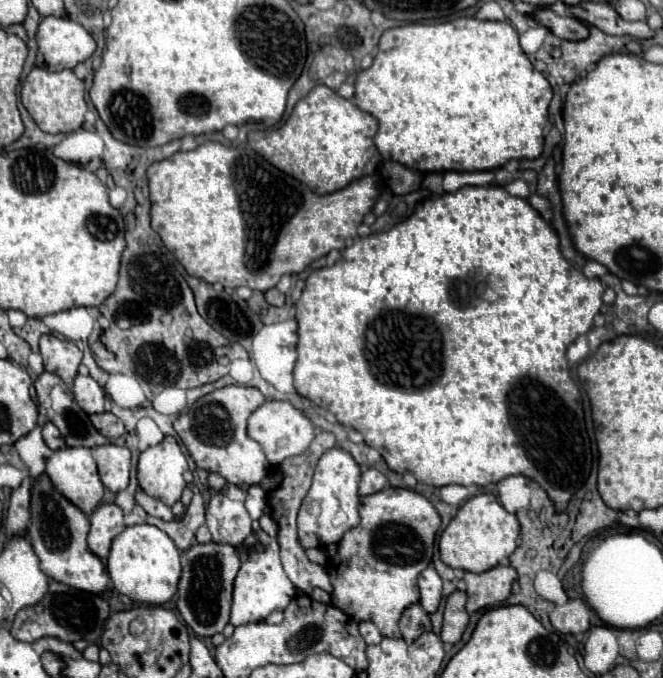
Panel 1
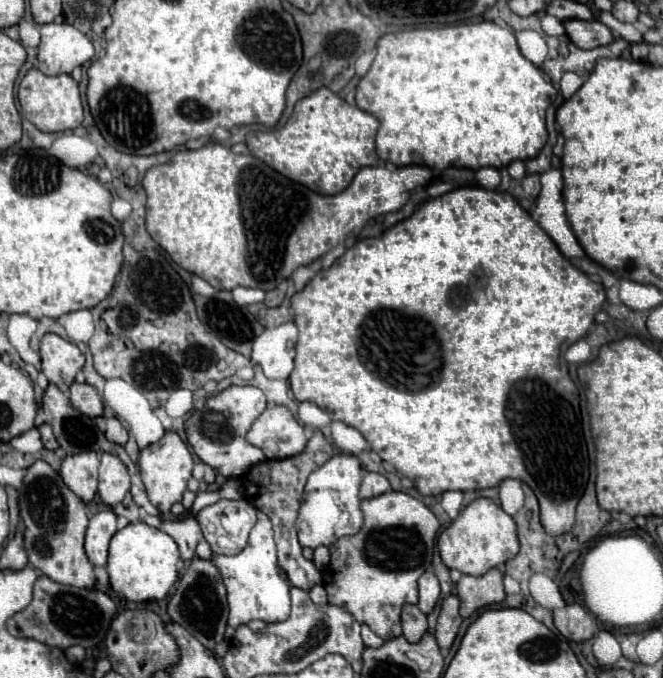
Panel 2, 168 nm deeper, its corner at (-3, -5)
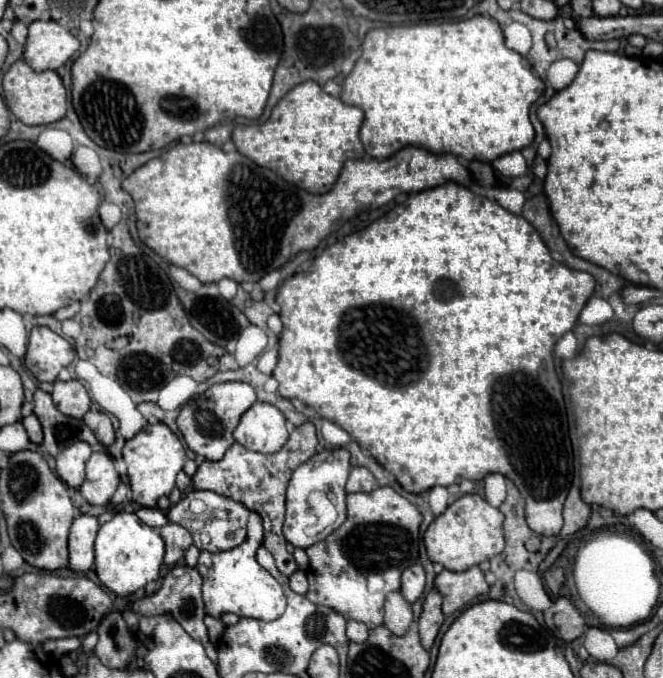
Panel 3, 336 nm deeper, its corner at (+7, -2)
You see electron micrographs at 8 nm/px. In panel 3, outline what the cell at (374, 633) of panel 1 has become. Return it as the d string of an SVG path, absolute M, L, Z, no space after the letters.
M348 620L348 626L346 626L346 634L352 642L364 642L368 638L368 628L366 624L362 622L356 622L356 620Z

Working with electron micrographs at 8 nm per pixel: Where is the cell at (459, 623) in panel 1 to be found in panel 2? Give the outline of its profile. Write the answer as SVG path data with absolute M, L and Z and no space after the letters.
M448 595L442 601L442 611L440 611L438 625L436 625L436 641L440 649L450 649L458 635L458 629L462 625L458 607L460 607L460 599L456 595Z

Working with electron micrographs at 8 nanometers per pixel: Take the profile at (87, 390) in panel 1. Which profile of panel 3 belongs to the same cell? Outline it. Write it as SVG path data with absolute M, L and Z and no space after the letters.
M70 380L70 382L56 382L52 390L52 400L56 402L56 408L62 414L68 414L72 418L82 418L90 410L90 396L82 382Z

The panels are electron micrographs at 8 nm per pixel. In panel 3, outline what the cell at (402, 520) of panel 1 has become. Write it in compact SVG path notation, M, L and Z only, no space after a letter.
M376 488L372 492L348 494L346 498L346 522L338 526L326 540L306 548L310 558L308 568L308 594L310 602L328 606L344 618L364 622L368 628L376 628L384 622L384 598L386 594L400 590L400 574L418 560L418 538L420 538L422 514L404 496L392 488Z

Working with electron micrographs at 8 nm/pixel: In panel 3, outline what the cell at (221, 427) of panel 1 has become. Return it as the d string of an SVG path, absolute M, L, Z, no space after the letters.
M222 382L208 388L204 394L192 398L182 406L178 414L178 428L188 444L188 448L202 458L220 460L224 452L234 444L232 432L240 422L240 416L256 402L256 392L246 382Z

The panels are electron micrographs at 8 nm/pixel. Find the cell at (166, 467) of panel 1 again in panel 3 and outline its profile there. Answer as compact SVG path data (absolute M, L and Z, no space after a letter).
M162 422L146 424L132 440L126 440L122 448L122 456L128 466L132 500L148 508L154 508L160 496L168 496L172 492L176 474L182 470L184 462L188 460L180 438Z

